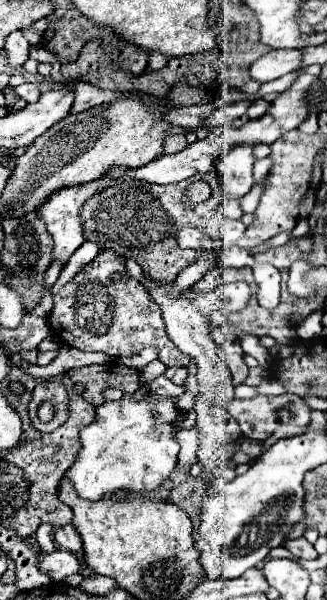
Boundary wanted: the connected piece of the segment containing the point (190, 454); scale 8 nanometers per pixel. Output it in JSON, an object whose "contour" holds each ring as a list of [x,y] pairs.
{"contour":[[[184,429],[176,433],[176,441],[180,445],[180,465],[194,465],[196,463],[196,451],[198,451],[198,431],[196,429]]]}

